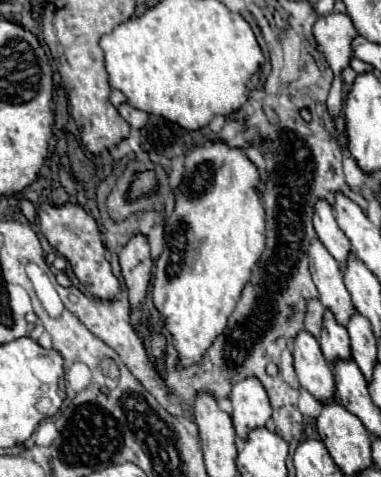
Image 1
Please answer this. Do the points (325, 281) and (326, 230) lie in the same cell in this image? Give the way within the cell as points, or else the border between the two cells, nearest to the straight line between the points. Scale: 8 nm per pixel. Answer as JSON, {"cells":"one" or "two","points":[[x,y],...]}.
{"cells":"two","points":[[316,237],[323,242],[325,248],[340,265]]}

